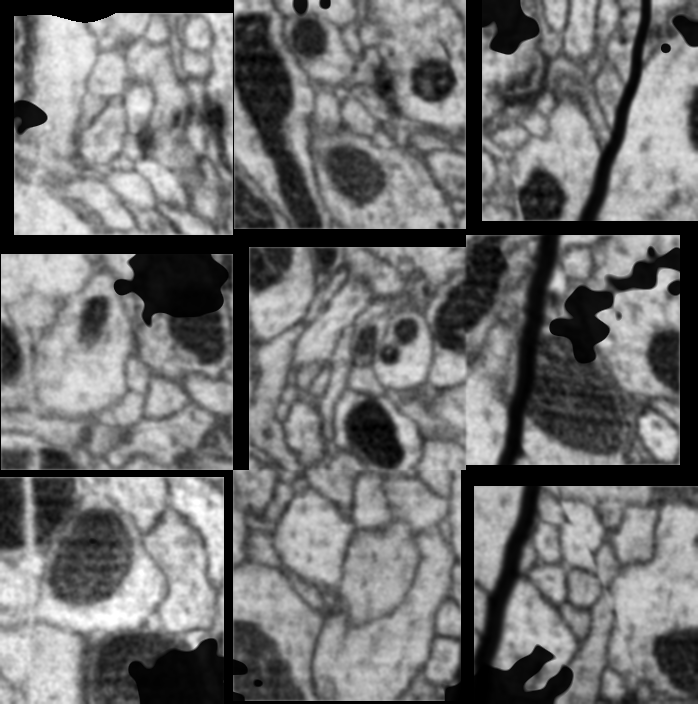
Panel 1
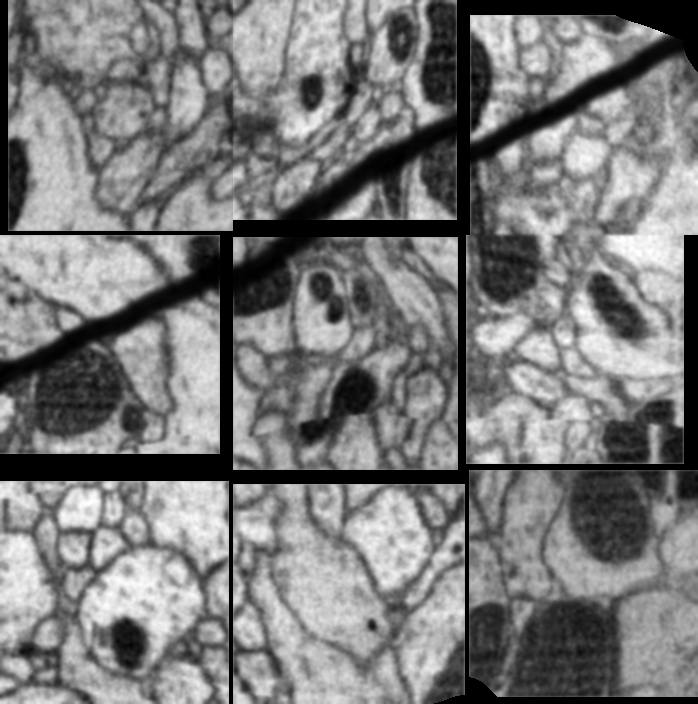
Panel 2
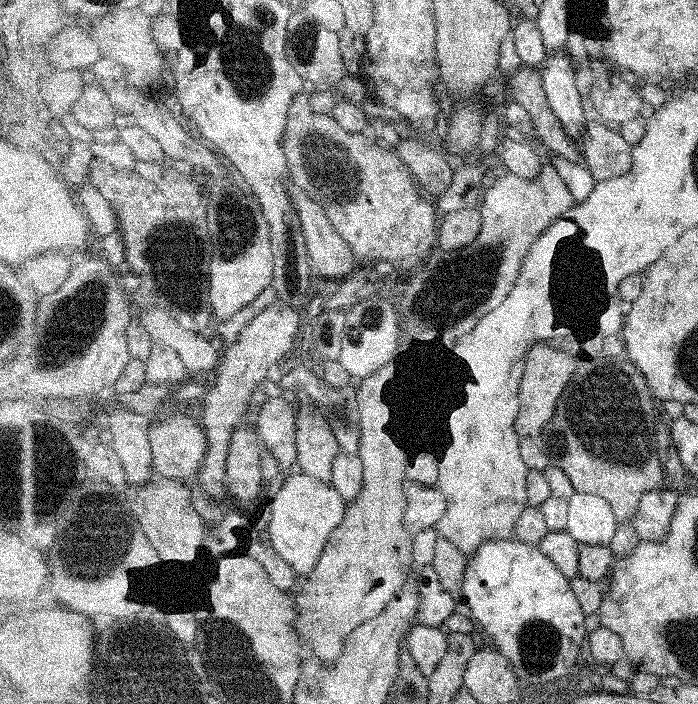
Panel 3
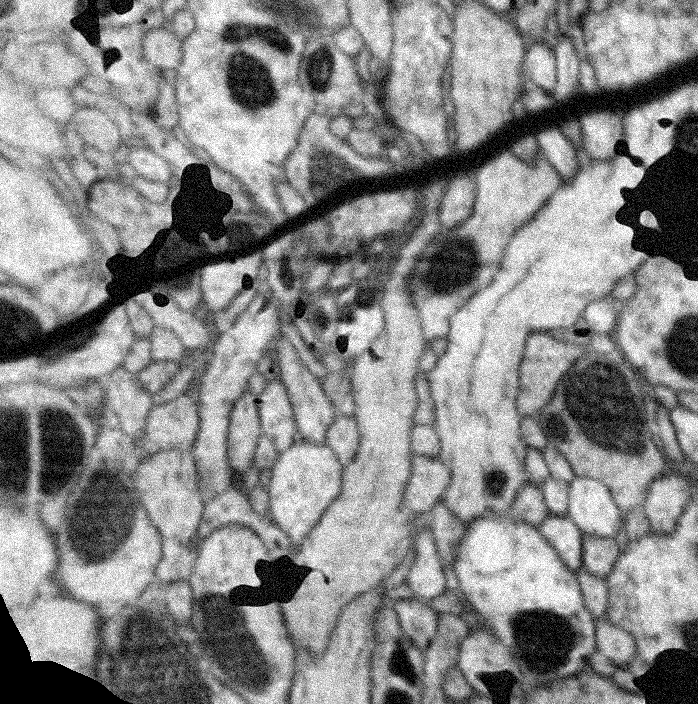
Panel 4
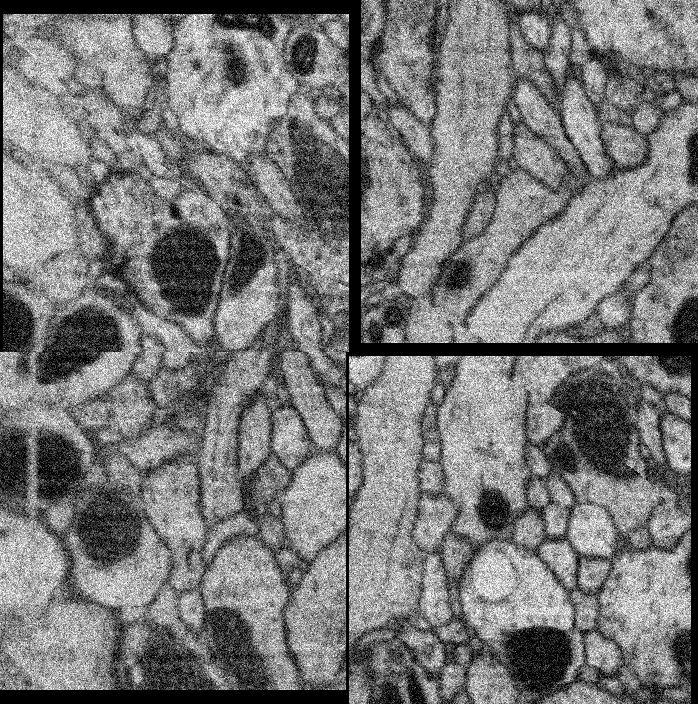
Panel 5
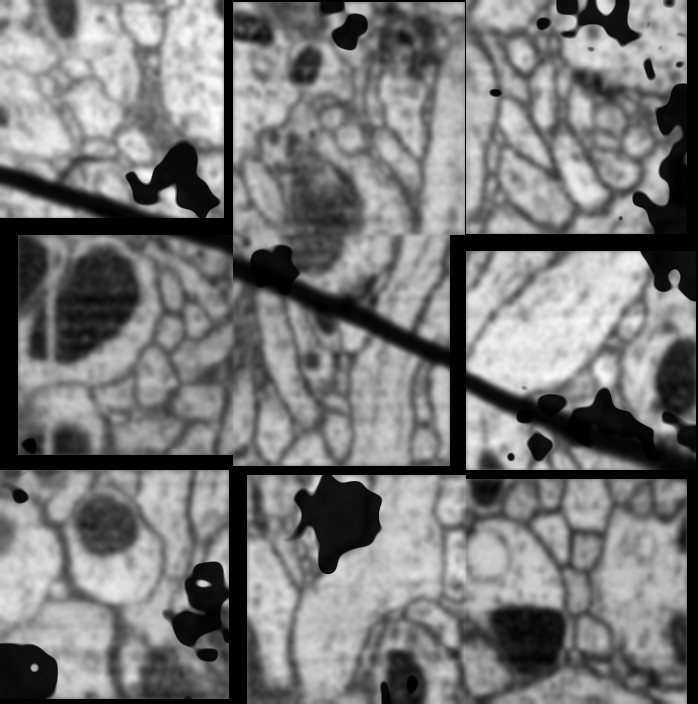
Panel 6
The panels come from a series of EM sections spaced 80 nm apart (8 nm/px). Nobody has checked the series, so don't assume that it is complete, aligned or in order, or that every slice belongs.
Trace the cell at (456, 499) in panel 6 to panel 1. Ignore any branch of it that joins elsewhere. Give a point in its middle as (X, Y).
(412, 501)

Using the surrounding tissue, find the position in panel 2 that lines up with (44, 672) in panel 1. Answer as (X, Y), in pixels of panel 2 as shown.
(660, 639)

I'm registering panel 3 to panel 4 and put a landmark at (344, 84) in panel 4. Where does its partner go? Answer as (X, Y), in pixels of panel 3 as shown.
(331, 60)

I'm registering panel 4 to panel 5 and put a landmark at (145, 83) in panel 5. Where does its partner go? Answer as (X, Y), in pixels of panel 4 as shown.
(152, 96)

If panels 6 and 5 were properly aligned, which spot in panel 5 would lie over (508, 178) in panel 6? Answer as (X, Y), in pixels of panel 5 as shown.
(525, 152)

